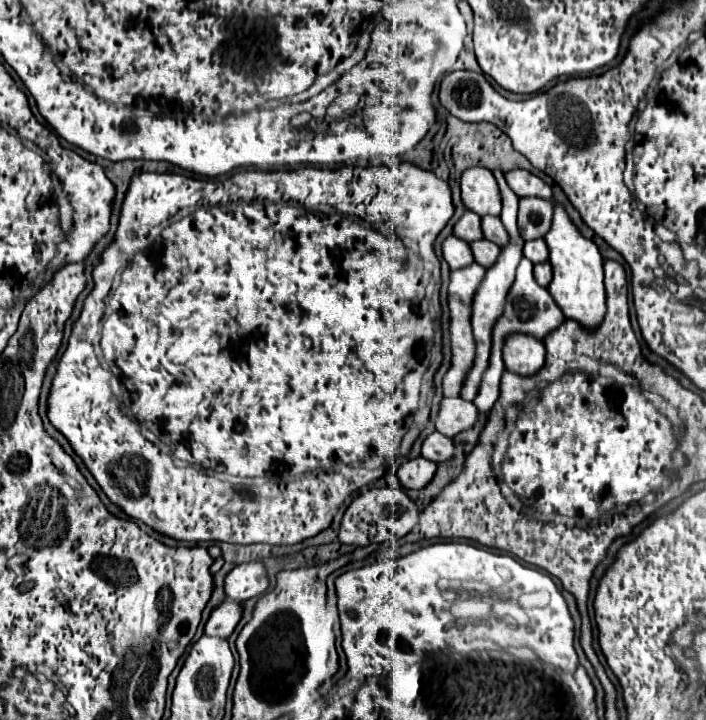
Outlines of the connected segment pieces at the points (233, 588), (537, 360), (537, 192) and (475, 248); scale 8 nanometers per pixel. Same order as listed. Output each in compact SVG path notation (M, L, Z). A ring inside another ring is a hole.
M244 562L236 566L228 576L226 576L226 596L236 602L250 600L254 596L260 596L268 590L268 574L264 564L258 562Z
M512 334L504 344L504 364L508 372L534 376L546 358L546 348L540 340L526 334Z
M518 168L518 170L508 172L506 182L518 198L528 198L528 196L536 196L536 198L544 198L544 200L552 198L552 188L538 176L532 176L528 170Z
M488 240L472 242L470 248L474 254L474 260L484 268L490 268L496 262L496 256L500 256L500 246L496 246L494 242L488 242Z

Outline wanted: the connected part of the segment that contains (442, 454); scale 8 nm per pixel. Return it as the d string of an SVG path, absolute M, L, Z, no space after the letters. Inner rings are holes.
M440 432L430 434L422 444L422 456L430 462L436 462L436 464L440 460L452 460L452 452L456 452L452 448L452 438L448 438Z

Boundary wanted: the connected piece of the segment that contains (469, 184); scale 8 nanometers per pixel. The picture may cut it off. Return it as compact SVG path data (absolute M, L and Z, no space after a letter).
M468 168L462 174L462 202L478 216L500 216L500 188L486 168Z

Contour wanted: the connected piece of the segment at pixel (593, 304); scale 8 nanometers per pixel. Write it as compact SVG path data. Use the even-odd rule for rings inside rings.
M560 204L554 208L554 220L550 232L544 236L548 240L550 264L554 268L554 278L548 286L554 302L564 312L566 318L576 320L584 328L598 328L606 314L606 292L604 292L604 272L602 272L602 256L592 240L586 240L578 228L570 222L568 214Z

